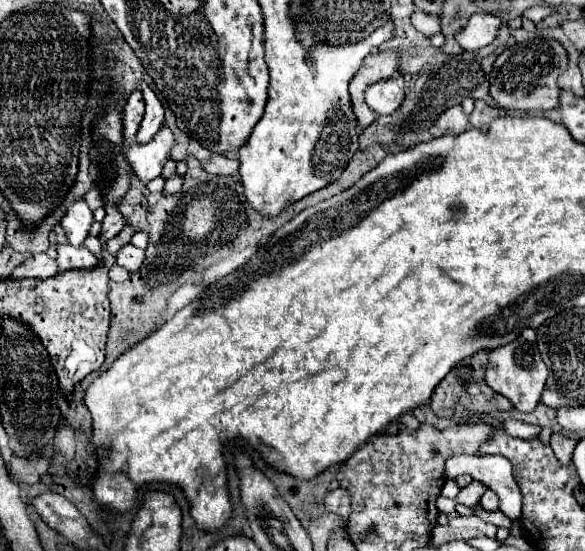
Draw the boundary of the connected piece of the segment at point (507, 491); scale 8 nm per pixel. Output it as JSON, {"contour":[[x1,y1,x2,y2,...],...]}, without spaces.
{"contour":[[457,455,445,463,445,476,457,478,469,474,499,496,499,510,511,520,521,518,521,492,511,474,511,462,505,456]]}

